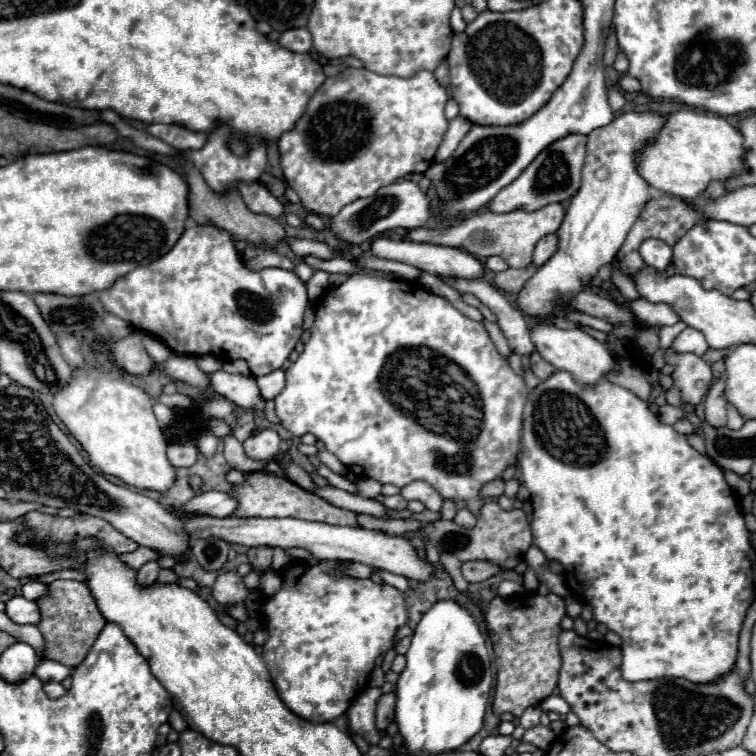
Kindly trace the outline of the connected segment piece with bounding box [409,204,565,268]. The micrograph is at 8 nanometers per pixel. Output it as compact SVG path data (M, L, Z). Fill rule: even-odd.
M549 204L537 212L509 212L505 216L483 212L483 214L473 214L457 222L453 228L445 228L445 230L425 230L425 228L409 230L409 238L415 242L433 242L443 246L463 248L469 254L479 256L481 260L489 256L501 256L507 260L511 268L525 268L531 264L531 254L537 240L557 232L563 218L565 218L565 208L561 204Z

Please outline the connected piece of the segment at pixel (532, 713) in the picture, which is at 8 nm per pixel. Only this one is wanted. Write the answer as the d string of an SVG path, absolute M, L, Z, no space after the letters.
M531 706L531 708L527 708L527 710L521 714L519 724L527 730L527 728L539 724L539 716L541 716L541 708L539 708L539 706Z

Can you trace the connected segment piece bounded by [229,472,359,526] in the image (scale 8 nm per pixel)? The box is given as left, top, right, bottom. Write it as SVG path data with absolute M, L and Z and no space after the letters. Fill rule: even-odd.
M249 472L245 476L245 482L235 484L229 494L239 502L239 508L233 512L233 516L237 516L237 518L285 518L285 516L289 516L289 518L325 522L325 524L335 524L335 526L359 526L355 512L337 508L337 506L329 504L325 498L303 490L289 478L275 476L275 474Z

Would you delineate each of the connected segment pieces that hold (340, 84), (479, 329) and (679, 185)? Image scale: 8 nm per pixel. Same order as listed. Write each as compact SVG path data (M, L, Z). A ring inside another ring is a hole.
M347 68L337 76L329 76L313 94L303 118L291 132L277 142L281 168L287 184L299 194L301 204L315 214L335 216L345 204L373 196L379 188L403 178L405 174L423 174L435 158L435 152L447 132L445 118L447 88L437 82L433 72L417 72L411 78L381 76L367 68Z
M355 274L349 276L341 286L331 286L323 296L321 306L317 308L315 322L311 326L311 340L305 344L303 354L299 354L299 358L291 364L291 368L285 374L287 374L285 390L275 398L275 412L281 420L281 426L297 438L307 432L317 436L325 444L325 448L333 452L347 466L347 470L357 478L373 478L381 484L395 484L399 488L415 480L425 480L443 496L443 500L453 500L453 502L463 500L467 508L477 516L481 506L485 504L485 498L481 496L483 484L501 478L503 470L515 464L517 460L519 446L521 446L523 406L529 394L523 378L517 376L511 370L509 362L495 350L483 324L469 320L449 300L431 294L429 290L425 290L415 282Z
M677 110L669 114L659 136L637 154L639 174L659 192L695 200L709 182L731 180L743 172L743 136L723 116L707 116L699 110Z

